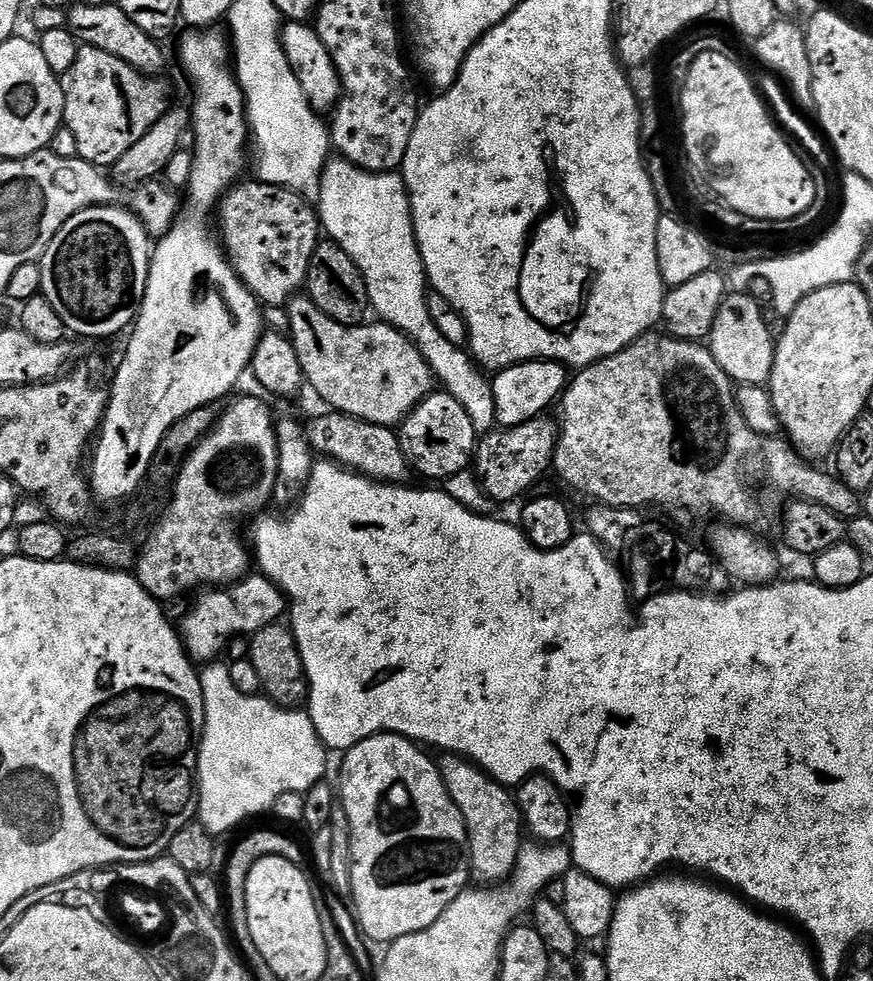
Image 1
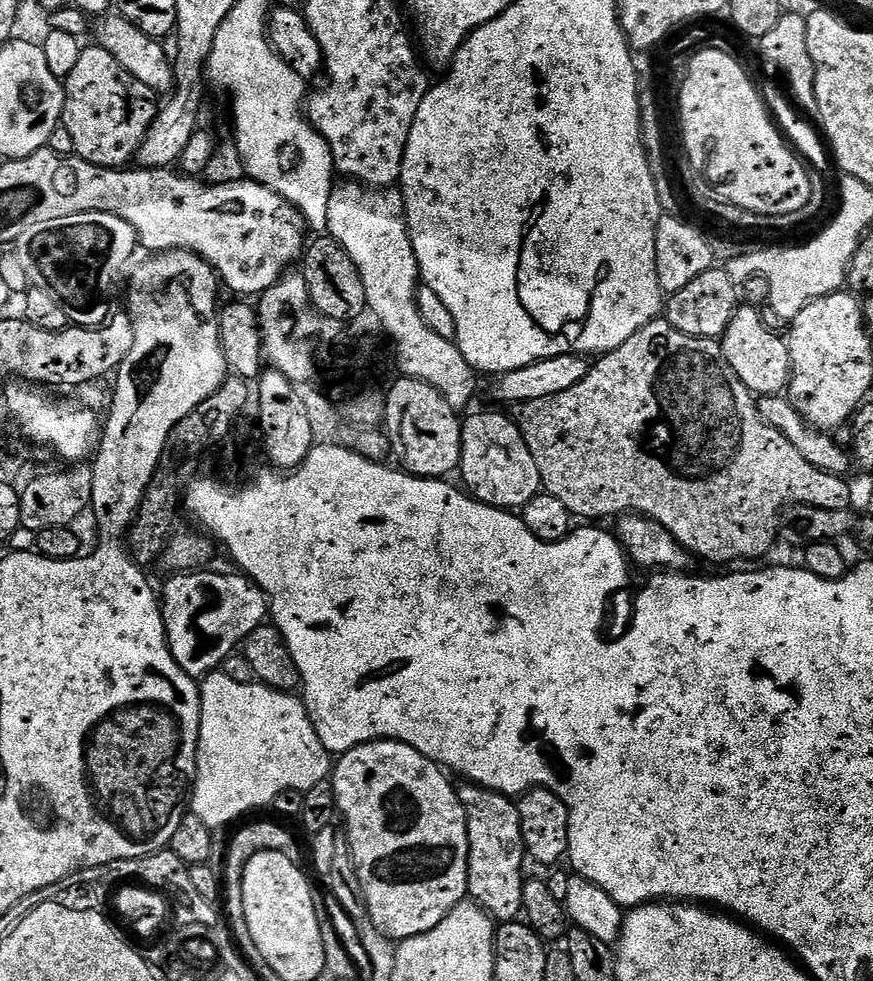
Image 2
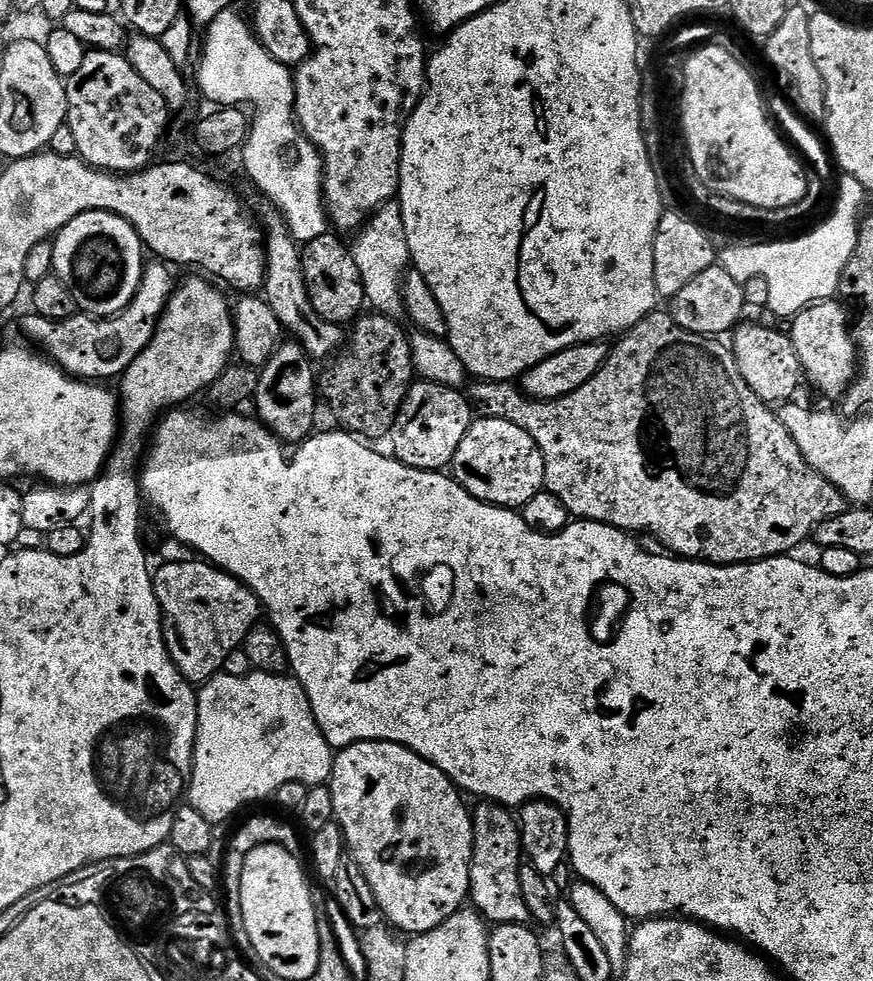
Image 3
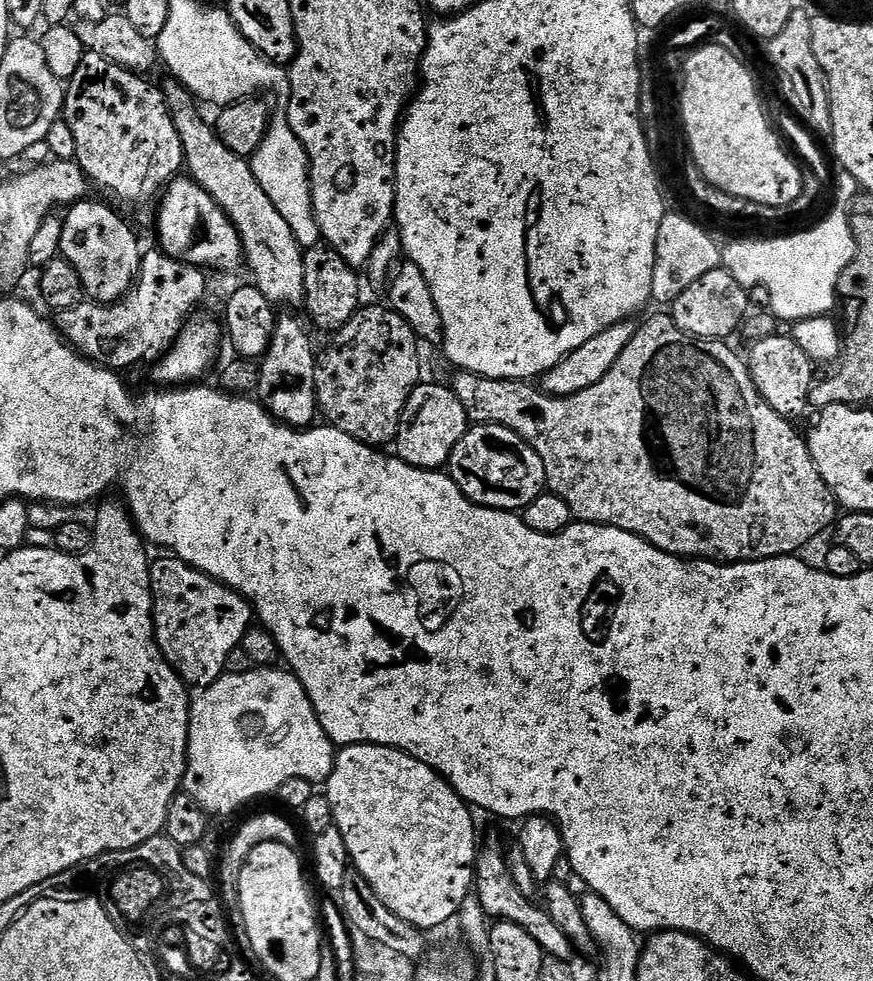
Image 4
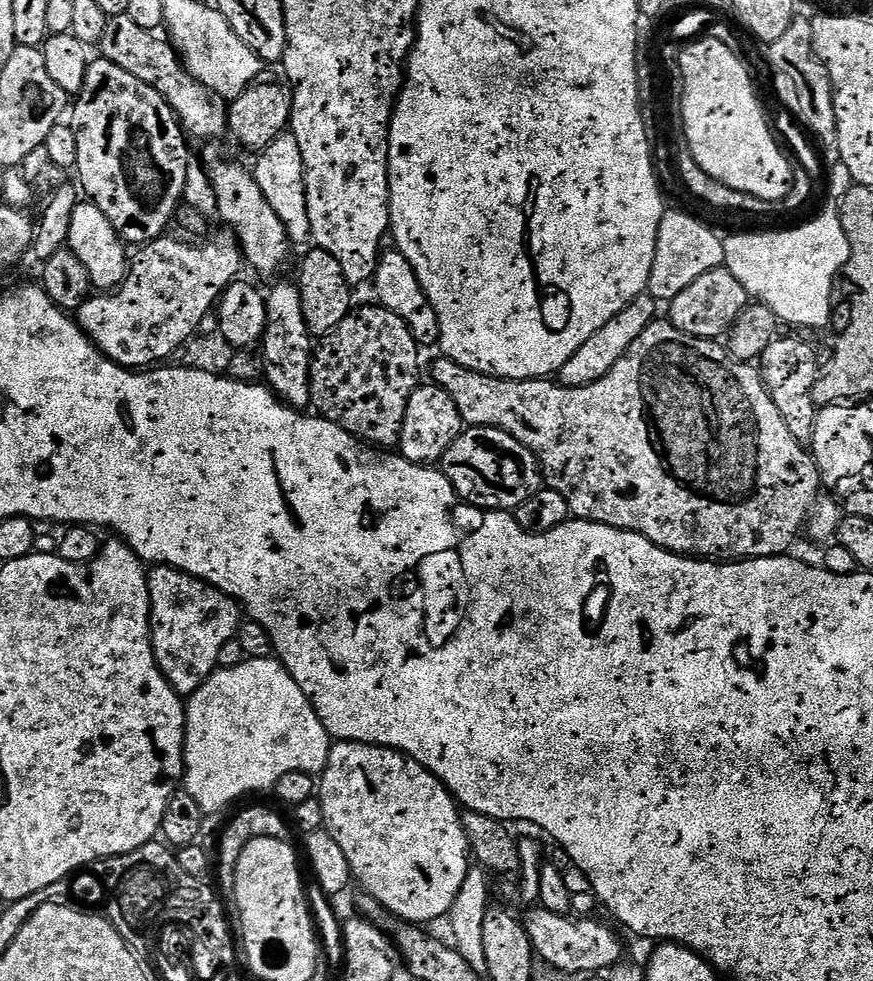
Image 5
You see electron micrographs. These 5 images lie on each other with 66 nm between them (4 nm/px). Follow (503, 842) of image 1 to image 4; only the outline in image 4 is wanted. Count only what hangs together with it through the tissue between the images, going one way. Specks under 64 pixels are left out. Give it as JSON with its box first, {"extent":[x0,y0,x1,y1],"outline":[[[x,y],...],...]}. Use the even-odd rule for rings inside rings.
{"extent":[474,844,574,961],"outline":[[[488,844],[485,848],[483,845],[476,853],[474,895],[480,900],[481,906],[484,907],[489,917],[497,921],[509,920],[522,926],[522,930],[526,930],[526,934],[530,934],[530,938],[534,938],[534,942],[538,942],[538,946],[548,956],[567,961],[568,955],[573,955],[574,949],[571,941],[558,928],[557,923],[551,920],[550,914],[539,903],[538,905],[532,904],[536,902],[533,902],[526,894],[522,894],[518,882],[514,882],[510,874],[505,849],[500,849],[496,844]]]}

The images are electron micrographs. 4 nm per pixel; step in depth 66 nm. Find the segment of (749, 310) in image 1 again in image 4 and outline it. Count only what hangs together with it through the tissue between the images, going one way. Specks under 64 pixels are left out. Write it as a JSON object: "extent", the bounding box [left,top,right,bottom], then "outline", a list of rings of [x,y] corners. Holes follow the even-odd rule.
{"extent":[746,335,814,418],"outline":[[[791,335],[762,337],[749,352],[746,352],[746,363],[754,386],[778,415],[797,418],[796,416],[802,415],[804,411],[809,411],[808,395],[814,387],[814,361]]]}

